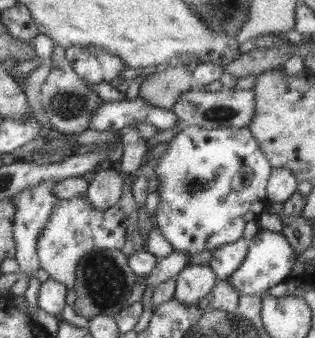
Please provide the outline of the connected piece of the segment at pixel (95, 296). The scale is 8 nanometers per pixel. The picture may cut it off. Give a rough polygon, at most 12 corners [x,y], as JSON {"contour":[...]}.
{"contour":[[121,250],[88,251],[74,272],[78,316],[115,317],[137,282]]}

